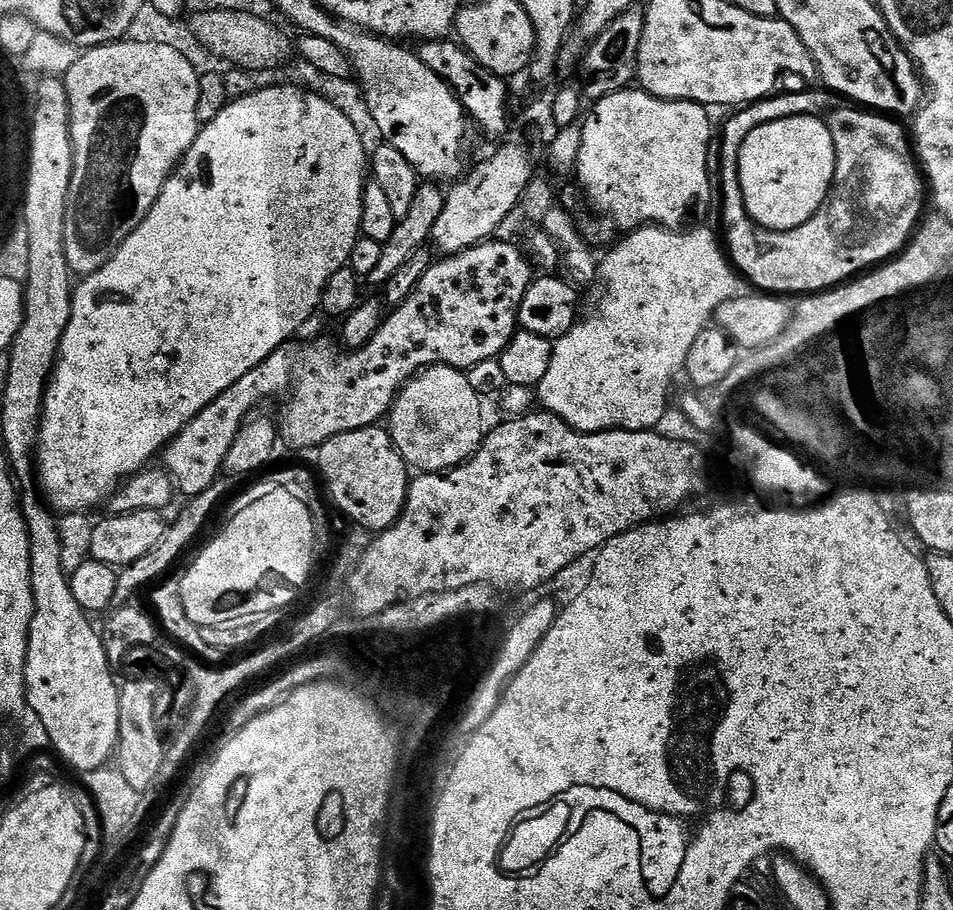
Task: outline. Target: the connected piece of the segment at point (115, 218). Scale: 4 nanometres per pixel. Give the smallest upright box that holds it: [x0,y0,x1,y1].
[62,38,201,278]

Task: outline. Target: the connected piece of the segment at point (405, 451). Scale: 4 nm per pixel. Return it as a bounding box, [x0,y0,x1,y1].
[390,364,486,474]

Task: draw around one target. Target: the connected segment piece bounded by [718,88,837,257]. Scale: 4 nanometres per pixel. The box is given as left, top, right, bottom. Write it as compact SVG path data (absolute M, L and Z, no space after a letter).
M804 90L802 92L777 91L771 96L764 96L753 104L745 104L739 110L733 111L722 125L722 133L718 136L718 155L720 157L720 182L718 185L718 212L720 220L724 223L724 236L726 252L731 256L760 256L760 252L768 252L768 244L772 244L772 232L769 228L762 228L754 223L746 210L746 202L742 198L740 185L740 151L742 142L758 126L781 120L787 116L818 116L823 117L835 106L837 97L831 91Z

